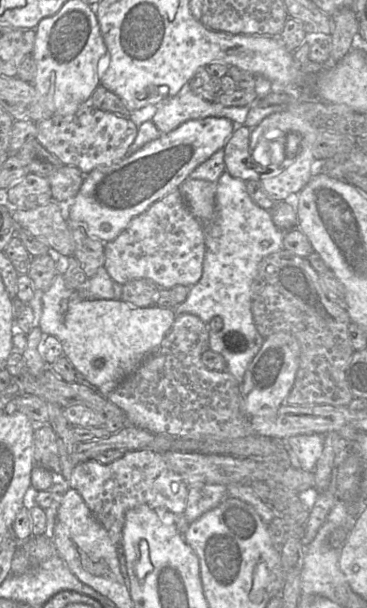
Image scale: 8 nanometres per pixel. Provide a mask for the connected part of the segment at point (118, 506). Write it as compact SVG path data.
M138 449L125 452L109 464L102 464L94 458L76 464L69 487L79 492L95 518L106 529L118 555L119 549L122 549L122 531L128 510L146 504L163 522L174 524L176 516L184 513L190 486L167 466L162 453Z

